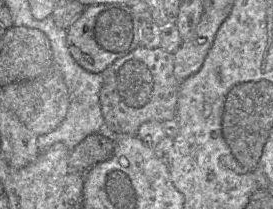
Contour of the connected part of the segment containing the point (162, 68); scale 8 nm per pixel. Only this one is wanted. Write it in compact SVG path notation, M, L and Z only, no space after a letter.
M139 46L107 67L102 77L99 99L108 133L136 135L145 122L175 119L181 82L174 75L173 53Z

